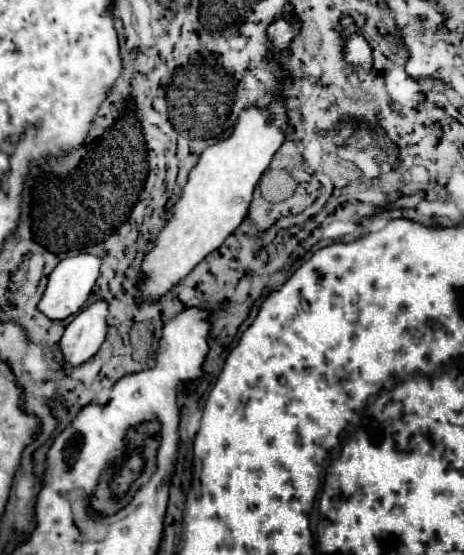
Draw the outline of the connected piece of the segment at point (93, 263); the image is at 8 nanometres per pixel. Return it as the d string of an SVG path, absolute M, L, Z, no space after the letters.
M88 253L72 255L72 257L66 257L64 261L60 261L58 267L50 273L50 281L48 281L46 293L44 293L38 309L44 315L48 315L50 319L66 319L70 315L76 315L92 293L92 287L94 287L98 271L100 271L100 263L102 263L100 257L88 255Z

